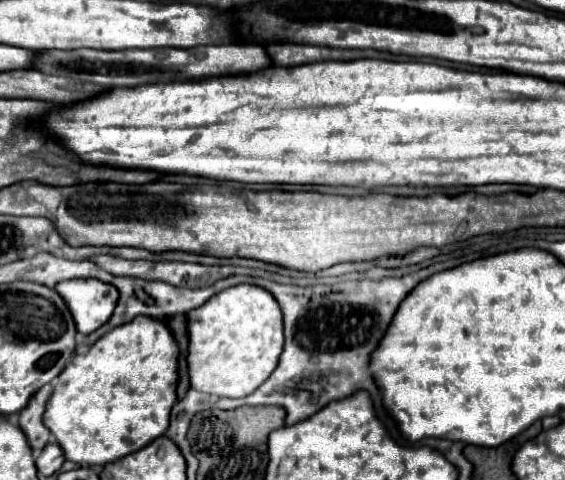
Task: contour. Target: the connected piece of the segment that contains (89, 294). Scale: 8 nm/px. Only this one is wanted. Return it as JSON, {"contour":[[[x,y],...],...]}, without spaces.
{"contour":[[[99,279],[61,281],[55,291],[71,309],[77,331],[85,335],[93,333],[105,321],[109,321],[119,299],[119,291],[109,283],[101,283]]]}

